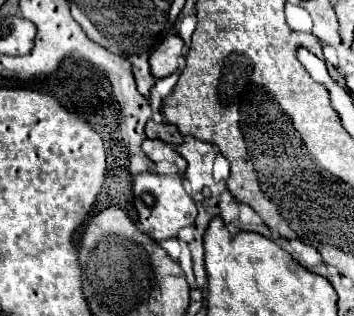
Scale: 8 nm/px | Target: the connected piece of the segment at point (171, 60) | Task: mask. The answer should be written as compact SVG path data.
M176 34L164 38L160 48L150 56L150 72L154 78L166 78L178 70L178 58L182 56L184 40Z

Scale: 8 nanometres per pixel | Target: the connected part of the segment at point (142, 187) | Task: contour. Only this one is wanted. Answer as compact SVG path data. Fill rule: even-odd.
M144 172L134 178L134 206L138 210L142 232L154 240L174 238L178 230L194 224L196 204L186 194L182 180L178 176L162 176L154 172Z

